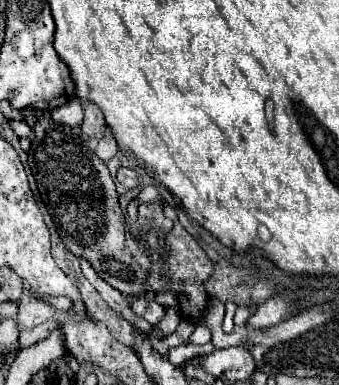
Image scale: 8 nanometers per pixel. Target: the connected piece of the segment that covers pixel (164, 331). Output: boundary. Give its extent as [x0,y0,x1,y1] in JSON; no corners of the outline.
[157,307,179,337]

